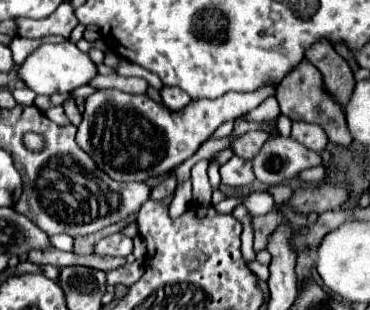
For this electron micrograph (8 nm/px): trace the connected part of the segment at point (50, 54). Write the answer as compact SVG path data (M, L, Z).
M66 41L66 43L60 43L60 45L52 45L52 43L40 45L22 63L18 75L34 93L52 95L52 93L70 93L76 87L90 83L98 75L98 69L96 69L94 61L88 57L88 53L82 53L74 43Z

